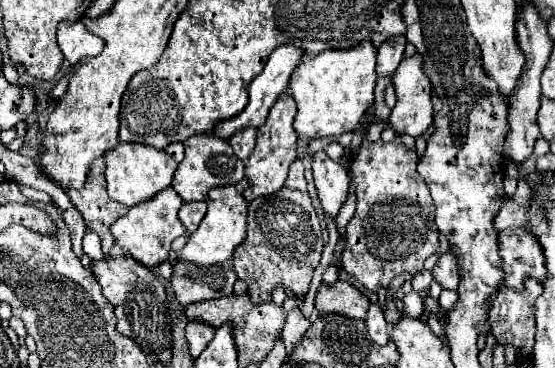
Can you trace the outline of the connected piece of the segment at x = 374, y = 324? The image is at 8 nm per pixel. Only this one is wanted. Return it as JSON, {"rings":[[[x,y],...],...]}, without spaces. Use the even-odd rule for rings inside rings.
{"rings":[[[370,305],[368,309],[368,317],[366,317],[366,327],[368,327],[368,333],[370,333],[370,339],[378,345],[386,345],[390,339],[388,339],[388,323],[384,319],[384,313],[382,313],[382,307],[380,305]]]}

